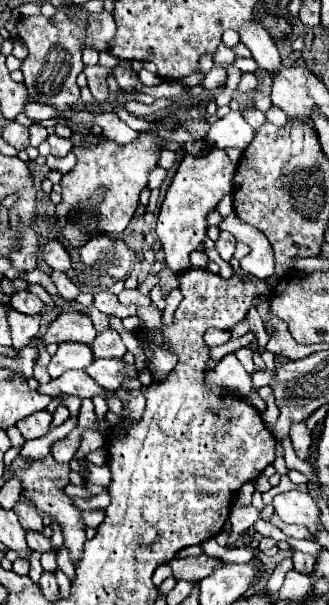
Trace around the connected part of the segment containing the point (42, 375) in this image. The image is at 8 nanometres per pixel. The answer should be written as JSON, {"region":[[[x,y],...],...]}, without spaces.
{"region":[[[46,349],[40,351],[40,357],[38,357],[38,363],[34,367],[34,377],[40,381],[40,383],[48,383],[52,378],[48,373],[48,363],[50,363],[50,355]]]}

